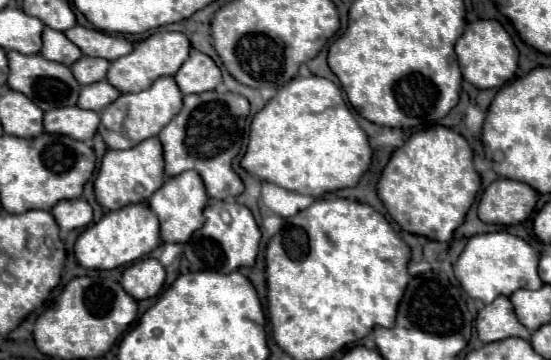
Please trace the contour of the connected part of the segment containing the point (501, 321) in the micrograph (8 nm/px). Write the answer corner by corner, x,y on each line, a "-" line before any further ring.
498,297
492,303
488,303
484,309
480,309
476,317
476,329
478,337
484,343
500,341
506,337
528,339
528,331
516,319
516,313
512,311
512,303
508,297

